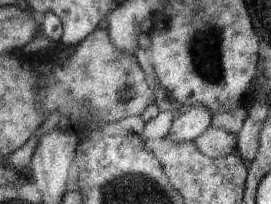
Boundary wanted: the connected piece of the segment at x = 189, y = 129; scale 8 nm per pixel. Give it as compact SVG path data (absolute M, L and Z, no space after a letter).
M192 106L183 115L173 119L173 126L167 135L168 140L194 143L212 125L212 117L212 113L203 106Z

